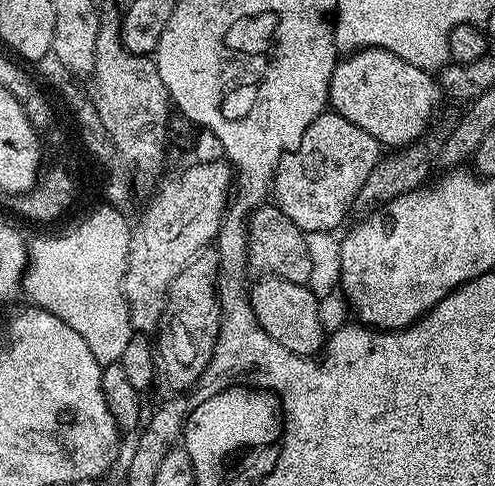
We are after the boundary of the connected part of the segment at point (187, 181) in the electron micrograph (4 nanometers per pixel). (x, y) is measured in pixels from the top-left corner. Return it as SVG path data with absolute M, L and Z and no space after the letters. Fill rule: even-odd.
M227 161L192 164L192 167L177 182L172 182L148 207L144 215L132 226L130 248L124 273L124 298L128 302L128 311L132 329L136 332L152 332L159 327L164 317L164 305L168 302L168 289L174 284L178 272L186 268L201 252L211 247L224 223L224 212L230 205L230 191L234 186L234 171Z

